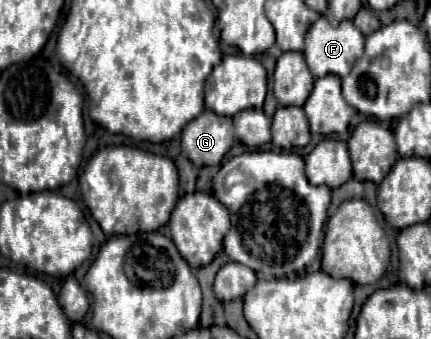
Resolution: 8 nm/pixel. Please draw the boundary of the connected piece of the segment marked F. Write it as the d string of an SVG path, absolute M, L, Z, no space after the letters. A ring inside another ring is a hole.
M321 16L317 22L311 24L307 36L305 36L305 62L315 74L315 78L323 78L325 74L337 74L337 76L347 76L351 72L351 66L363 56L363 40L365 36L355 28L351 20L343 20L341 24L333 26L325 16Z

